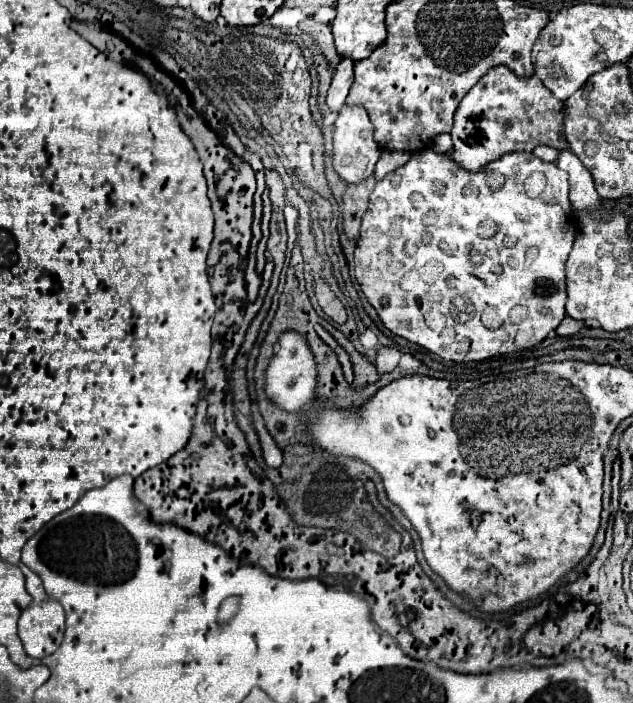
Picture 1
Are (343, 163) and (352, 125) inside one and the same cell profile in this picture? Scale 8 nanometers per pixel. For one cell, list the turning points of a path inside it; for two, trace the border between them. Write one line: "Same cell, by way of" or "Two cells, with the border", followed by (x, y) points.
Same cell, by way of (343, 144)

